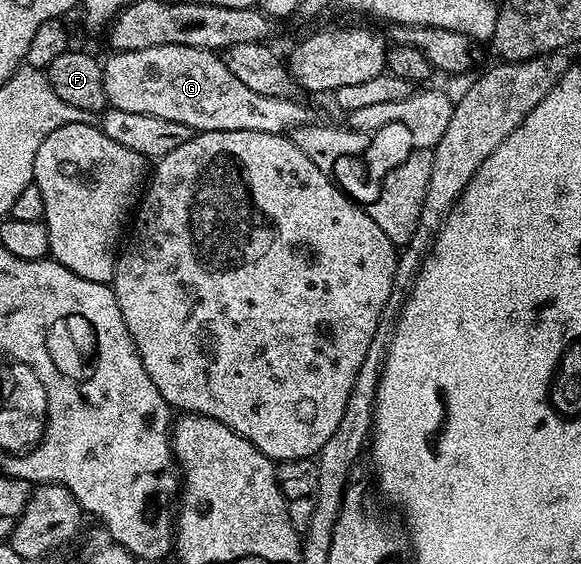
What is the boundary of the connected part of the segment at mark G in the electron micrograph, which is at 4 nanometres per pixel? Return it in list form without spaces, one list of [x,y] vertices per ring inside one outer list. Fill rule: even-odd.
[[[163,45],[162,47],[142,47],[142,51],[112,51],[108,58],[103,58],[102,83],[106,91],[108,105],[122,111],[138,111],[138,115],[158,115],[158,119],[174,119],[174,123],[182,123],[194,131],[205,133],[206,131],[262,131],[263,133],[291,134],[293,129],[300,129],[303,125],[313,124],[314,117],[306,106],[298,99],[291,97],[275,97],[274,95],[258,95],[258,91],[250,91],[246,83],[242,83],[230,72],[227,60],[217,55],[211,49],[199,49],[198,47],[178,47],[177,45]]]

